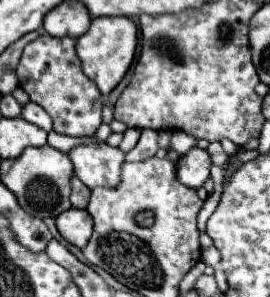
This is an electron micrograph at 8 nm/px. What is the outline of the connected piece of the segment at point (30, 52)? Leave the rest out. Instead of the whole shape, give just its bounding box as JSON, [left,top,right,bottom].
[16,33,102,137]

